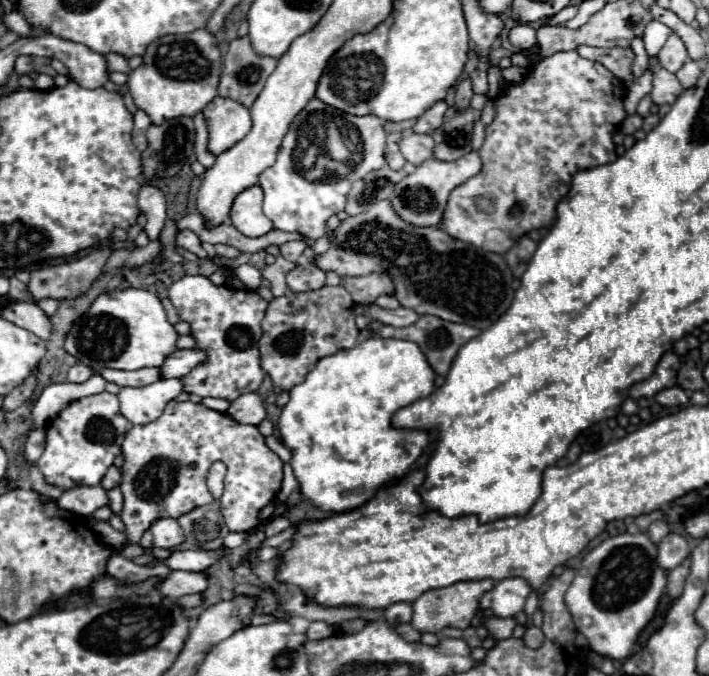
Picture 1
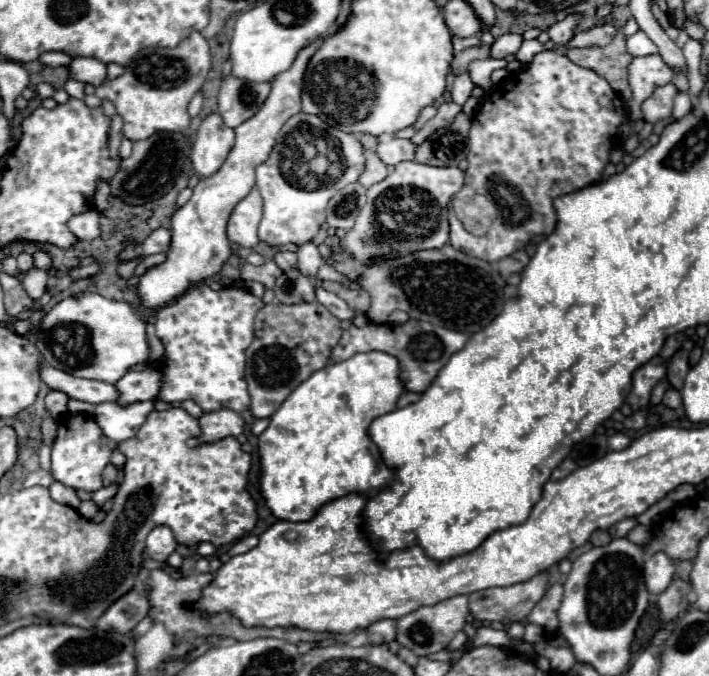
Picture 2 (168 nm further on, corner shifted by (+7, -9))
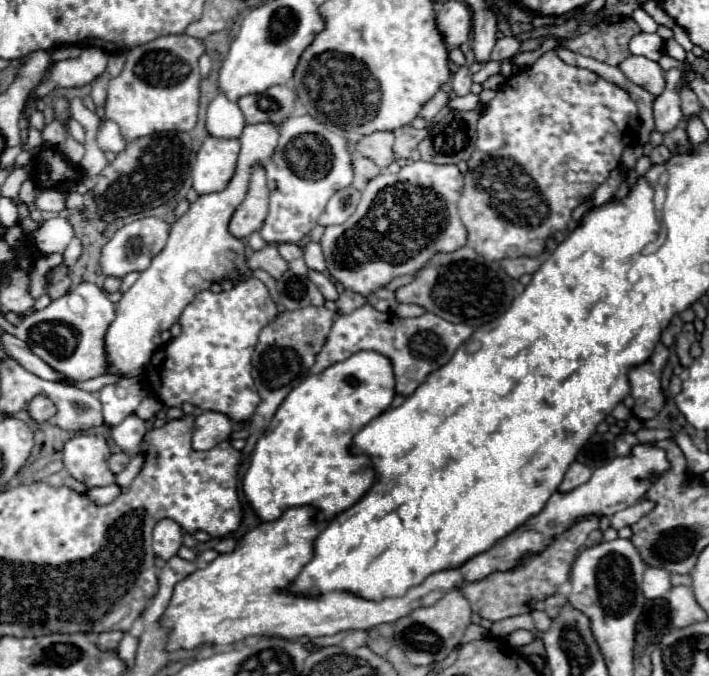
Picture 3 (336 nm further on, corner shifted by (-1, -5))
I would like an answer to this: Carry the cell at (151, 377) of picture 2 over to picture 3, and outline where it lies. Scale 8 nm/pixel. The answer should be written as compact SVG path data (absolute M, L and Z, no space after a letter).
M124 378L116 384L104 386L100 390L104 426L108 426L108 428L116 426L126 416L136 412L138 404L144 396L148 396L148 392L140 388L140 378Z

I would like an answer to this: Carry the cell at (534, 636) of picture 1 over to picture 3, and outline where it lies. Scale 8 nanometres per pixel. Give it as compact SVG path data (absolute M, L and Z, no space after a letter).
M532 610L530 616L532 616L532 620L534 620L534 624L536 624L536 628L538 628L540 632L542 632L542 630L548 630L548 626L550 626L550 616L548 616L544 610Z

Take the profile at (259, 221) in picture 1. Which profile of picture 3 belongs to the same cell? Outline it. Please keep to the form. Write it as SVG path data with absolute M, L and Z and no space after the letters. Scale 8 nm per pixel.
M256 164L250 174L246 198L234 210L228 230L236 238L246 238L254 230L262 228L268 210L268 186L266 186L266 170L264 164Z

